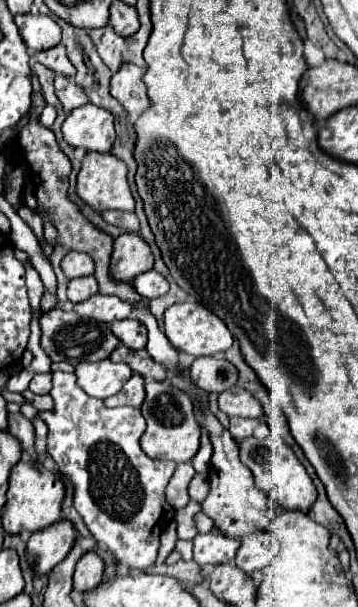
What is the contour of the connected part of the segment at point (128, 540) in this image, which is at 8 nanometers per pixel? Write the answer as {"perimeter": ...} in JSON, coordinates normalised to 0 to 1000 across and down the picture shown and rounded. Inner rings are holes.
{"perimeter":[[[151,611],[145,614],[145,644],[140,654],[151,657],[151,674],[112,680],[123,697],[134,700],[134,746],[162,766],[162,776],[184,783],[207,796],[207,835],[229,848],[240,868],[263,881],[263,888],[307,911],[324,914],[341,941],[402,941],[408,934],[430,931],[447,898],[453,871],[480,858],[486,835],[464,825],[464,799],[492,776],[486,759],[419,756],[391,740],[391,720],[408,707],[408,694],[380,671],[296,671],[291,661],[240,651],[212,634],[207,614]]]}

